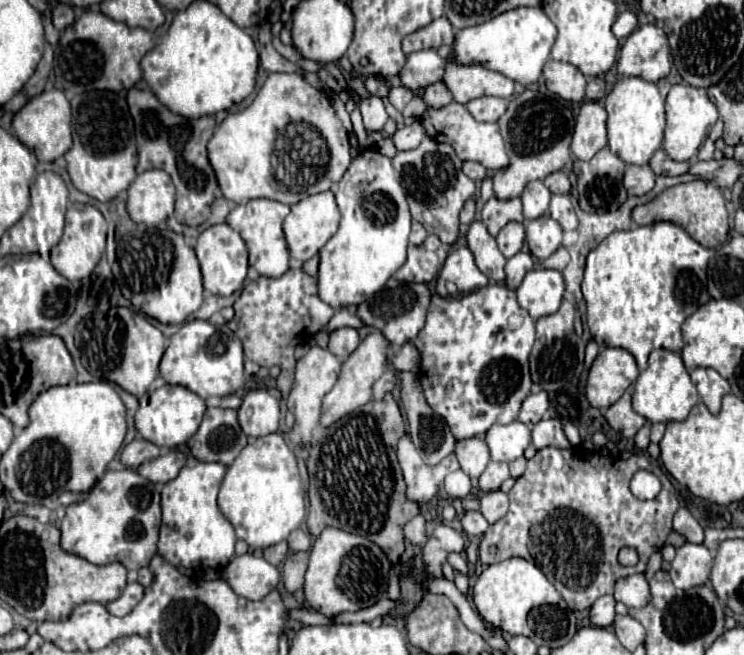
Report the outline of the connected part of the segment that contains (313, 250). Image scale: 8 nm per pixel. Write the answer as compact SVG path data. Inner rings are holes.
M331 190L309 196L297 204L293 204L289 216L283 222L289 256L297 262L305 262L305 260L313 258L325 246L325 242L337 232L337 226L339 226L339 210L337 210L335 196Z

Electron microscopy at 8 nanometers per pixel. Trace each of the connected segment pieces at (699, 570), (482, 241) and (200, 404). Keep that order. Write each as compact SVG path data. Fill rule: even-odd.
M685 542L677 548L677 556L671 562L669 574L673 584L683 590L705 584L711 572L711 560L711 552L703 544Z
M475 220L467 232L467 246L475 256L477 268L493 282L505 280L505 256L499 252L495 238L487 232L485 224Z
M165 384L149 394L149 404L145 408L137 410L135 426L137 426L137 432L145 440L149 440L157 446L177 448L177 446L185 444L197 432L197 426L201 424L205 410L207 410L205 400L199 398L197 394L193 394L189 388Z

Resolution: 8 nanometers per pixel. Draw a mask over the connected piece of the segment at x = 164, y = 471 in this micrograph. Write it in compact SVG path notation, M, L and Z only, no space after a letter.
M169 450L165 456L143 462L139 466L139 474L149 478L153 484L157 484L157 482L165 484L179 474L179 470L185 466L185 462L187 462L187 458L181 450Z

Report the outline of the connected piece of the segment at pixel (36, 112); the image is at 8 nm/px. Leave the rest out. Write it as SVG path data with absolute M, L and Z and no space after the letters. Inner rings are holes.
M45 90L31 98L13 118L17 138L35 152L39 162L53 162L71 148L71 106L61 90Z

